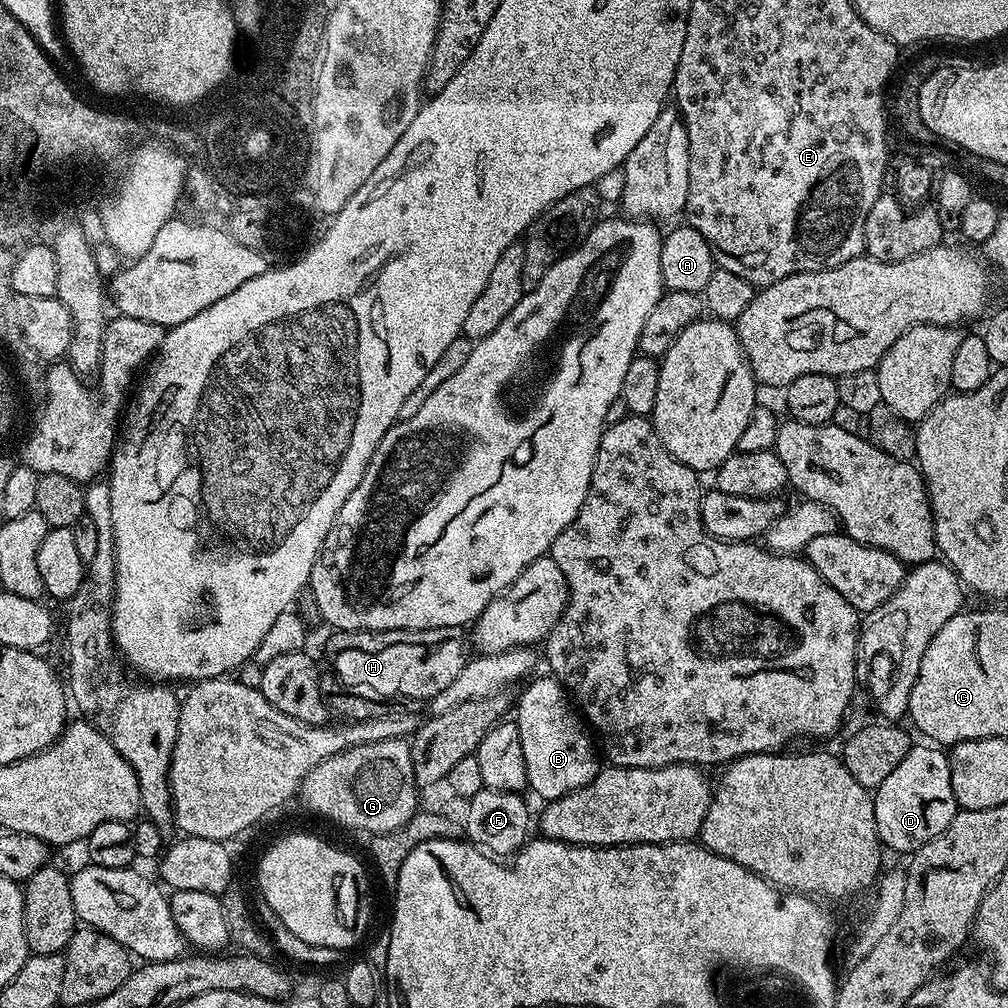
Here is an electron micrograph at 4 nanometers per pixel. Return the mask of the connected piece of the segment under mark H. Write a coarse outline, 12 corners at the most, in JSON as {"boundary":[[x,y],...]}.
{"boundary":[[460,628],[337,631],[331,671],[369,698],[427,702],[470,652]]}

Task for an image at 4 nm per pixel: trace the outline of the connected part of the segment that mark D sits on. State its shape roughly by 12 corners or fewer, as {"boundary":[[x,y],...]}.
{"boundary":[[920,742],[874,790],[881,845],[911,854],[956,817],[948,752]]}

